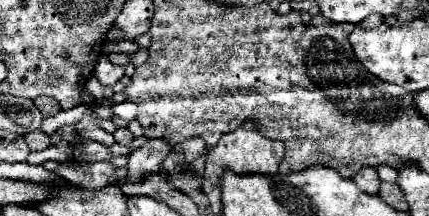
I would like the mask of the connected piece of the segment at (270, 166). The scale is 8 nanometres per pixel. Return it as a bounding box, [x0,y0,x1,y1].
[206,121,284,177]

